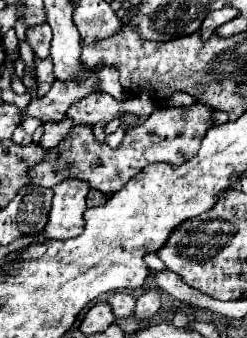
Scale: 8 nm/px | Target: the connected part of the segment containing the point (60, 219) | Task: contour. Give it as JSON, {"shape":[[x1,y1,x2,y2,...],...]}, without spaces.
{"shape":[[67,179,67,181,53,187,53,193,55,193,53,207,49,213,49,223,45,225,47,239,69,239,69,237,77,237,83,231,83,225,85,225,83,213,87,209,85,199,87,199,89,189,91,189,91,185,87,181,81,181,81,179]]}

